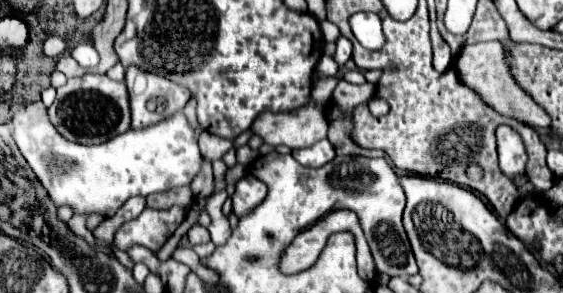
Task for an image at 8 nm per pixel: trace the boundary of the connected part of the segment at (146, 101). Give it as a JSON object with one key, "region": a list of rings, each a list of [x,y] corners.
{"region":[[[140,67],[126,69],[126,87],[130,95],[132,127],[136,129],[174,115],[184,109],[192,97],[186,87],[164,79],[162,75],[142,71]]]}

